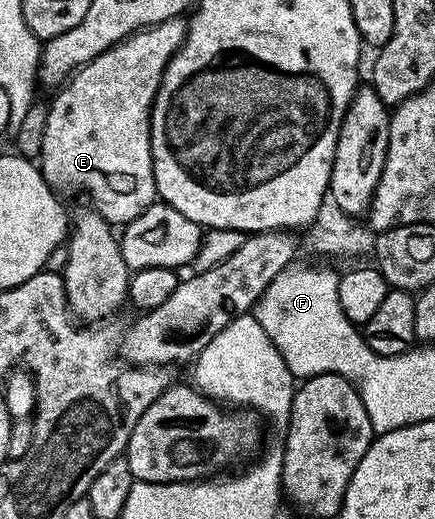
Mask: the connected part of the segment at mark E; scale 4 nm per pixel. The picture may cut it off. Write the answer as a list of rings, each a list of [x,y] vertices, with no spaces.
[[[179,17],[150,26],[148,30],[138,30],[118,46],[95,56],[95,60],[82,66],[56,91],[57,99],[49,106],[47,132],[43,132],[39,159],[41,175],[54,192],[82,190],[93,201],[90,202],[92,209],[99,211],[111,224],[128,224],[153,205],[157,198],[157,185],[151,156],[149,117],[163,72],[177,49],[184,44],[186,29],[186,19]]]

